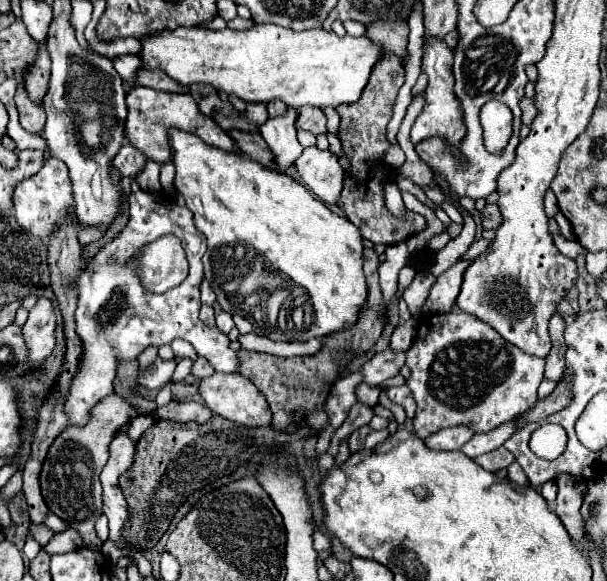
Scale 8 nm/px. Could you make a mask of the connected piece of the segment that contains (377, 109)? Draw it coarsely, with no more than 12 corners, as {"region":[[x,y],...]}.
{"region":[[385,54],[357,104],[337,106],[351,162],[337,206],[385,246],[427,228],[385,206],[387,124],[403,66]]}

